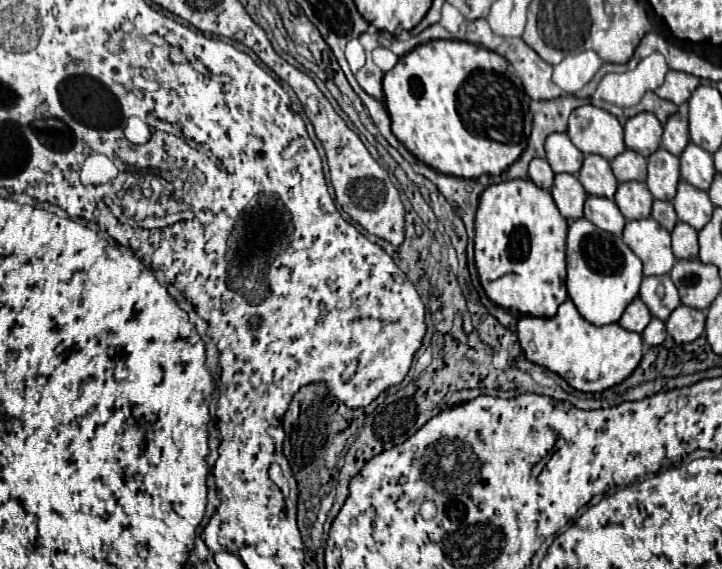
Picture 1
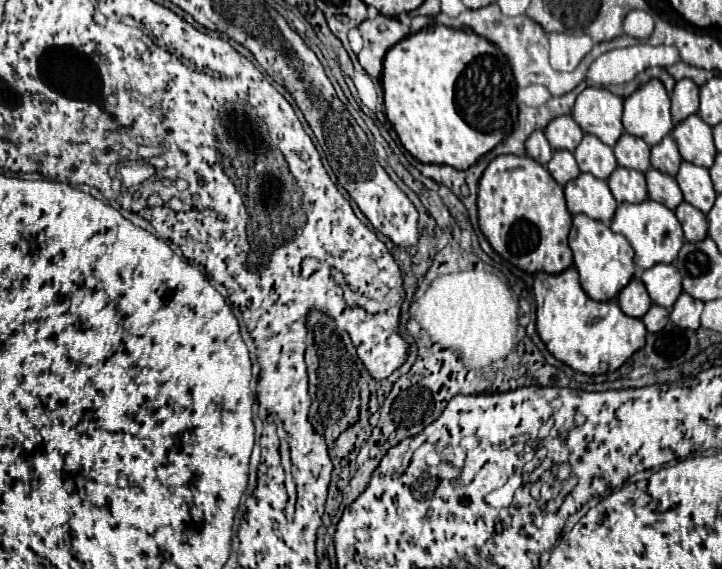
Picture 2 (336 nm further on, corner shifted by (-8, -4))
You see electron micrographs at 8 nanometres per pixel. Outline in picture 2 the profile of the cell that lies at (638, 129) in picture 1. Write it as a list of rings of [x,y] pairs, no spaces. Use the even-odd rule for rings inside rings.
[[[649,80],[623,100],[623,126],[649,146],[659,144],[673,130],[669,94],[659,80]]]

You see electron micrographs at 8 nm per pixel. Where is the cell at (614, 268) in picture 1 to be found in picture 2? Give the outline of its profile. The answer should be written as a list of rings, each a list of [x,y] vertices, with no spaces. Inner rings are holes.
[[[575,214],[573,228],[569,234],[569,246],[573,250],[573,264],[581,276],[581,286],[593,300],[607,302],[617,298],[621,288],[633,278],[635,254],[631,244],[625,240],[625,236],[611,232],[611,228],[603,222],[593,220],[585,214]]]

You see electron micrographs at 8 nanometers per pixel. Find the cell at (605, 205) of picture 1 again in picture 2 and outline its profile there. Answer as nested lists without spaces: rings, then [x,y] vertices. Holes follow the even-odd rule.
[[[583,172],[575,180],[569,180],[563,190],[571,214],[587,214],[589,218],[601,220],[603,224],[611,222],[617,202],[605,180]]]

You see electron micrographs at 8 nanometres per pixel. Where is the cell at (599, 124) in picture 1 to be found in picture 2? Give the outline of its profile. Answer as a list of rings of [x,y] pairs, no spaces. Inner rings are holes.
[[[587,86],[575,100],[571,110],[573,120],[583,132],[597,136],[607,146],[613,146],[623,134],[621,124],[623,100],[611,94],[607,88]]]

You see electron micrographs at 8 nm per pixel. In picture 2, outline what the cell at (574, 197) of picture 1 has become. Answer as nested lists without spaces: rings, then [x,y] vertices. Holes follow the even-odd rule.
[[[555,150],[549,164],[547,164],[551,176],[561,184],[565,186],[569,180],[577,178],[579,176],[579,166],[573,158],[573,154],[569,150]]]

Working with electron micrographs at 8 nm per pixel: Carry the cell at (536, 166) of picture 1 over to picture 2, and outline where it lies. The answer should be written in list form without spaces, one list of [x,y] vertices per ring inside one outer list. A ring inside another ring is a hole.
[[[531,132],[531,136],[527,136],[527,156],[537,160],[539,164],[547,164],[551,160],[551,154],[553,150],[543,132]]]

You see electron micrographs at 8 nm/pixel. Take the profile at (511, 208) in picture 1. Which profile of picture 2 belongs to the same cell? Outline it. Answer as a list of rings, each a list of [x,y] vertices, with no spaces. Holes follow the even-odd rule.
[[[497,156],[485,168],[479,180],[479,228],[497,254],[527,272],[563,272],[573,264],[567,234],[571,214],[565,206],[563,186],[559,186],[547,168],[531,156]]]

